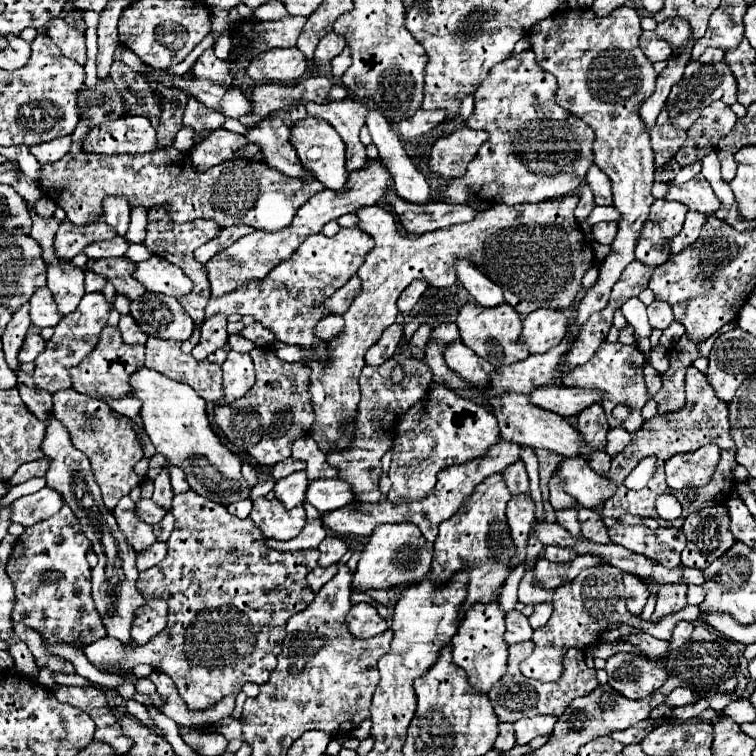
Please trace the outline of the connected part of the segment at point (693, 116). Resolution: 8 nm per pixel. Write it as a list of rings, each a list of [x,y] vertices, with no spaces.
[[[689,62],[685,66],[683,78],[671,88],[671,94],[667,98],[669,122],[679,130],[689,130],[689,126],[699,118],[701,110],[715,100],[723,100],[729,106],[737,102],[737,82],[733,80],[731,70],[725,66],[725,62],[717,62],[717,64]]]

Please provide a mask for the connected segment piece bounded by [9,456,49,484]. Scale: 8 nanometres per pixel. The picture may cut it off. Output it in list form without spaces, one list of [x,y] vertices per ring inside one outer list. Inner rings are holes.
[[[43,456],[43,458],[39,458],[39,460],[33,460],[33,462],[27,462],[27,464],[19,466],[19,470],[13,474],[13,478],[11,478],[9,482],[11,482],[11,484],[21,484],[21,482],[25,482],[25,480],[29,480],[29,478],[45,476],[47,468],[49,468],[49,458]]]

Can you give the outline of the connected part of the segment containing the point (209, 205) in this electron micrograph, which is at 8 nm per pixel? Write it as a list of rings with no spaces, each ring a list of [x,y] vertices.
[[[177,148],[167,150],[155,150],[151,154],[125,154],[125,156],[105,156],[105,154],[85,154],[79,152],[77,156],[63,156],[55,164],[43,166],[43,180],[41,188],[45,190],[49,198],[56,200],[61,206],[69,222],[75,226],[87,226],[91,222],[99,222],[103,218],[103,198],[105,196],[125,196],[131,206],[143,206],[145,210],[151,210],[155,206],[163,206],[175,224],[185,224],[195,218],[207,218],[215,220],[221,228],[235,226],[235,224],[249,224],[251,228],[259,228],[265,232],[277,232],[291,224],[295,212],[315,194],[323,190],[323,184],[319,180],[313,182],[299,182],[293,178],[285,178],[277,170],[269,168],[265,162],[251,162],[251,160],[231,160],[223,162],[219,166],[213,166],[211,170],[199,172],[195,170],[191,158],[187,152],[179,152]]]

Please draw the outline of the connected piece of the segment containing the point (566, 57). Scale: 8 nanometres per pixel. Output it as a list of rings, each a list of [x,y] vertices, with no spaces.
[[[621,6],[605,18],[597,18],[591,10],[559,10],[551,18],[537,22],[529,32],[531,50],[535,52],[537,64],[557,78],[559,88],[555,94],[555,102],[593,128],[595,164],[611,178],[613,208],[621,212],[621,218],[617,220],[619,230],[611,244],[611,252],[603,258],[599,266],[599,278],[595,286],[587,288],[583,300],[579,302],[571,332],[567,332],[561,344],[545,354],[531,354],[523,362],[495,368],[495,374],[491,376],[491,386],[487,386],[487,390],[475,390],[475,386],[467,386],[463,378],[455,378],[455,374],[447,370],[447,364],[443,362],[443,346],[449,346],[459,338],[459,328],[455,324],[441,322],[431,330],[431,340],[425,348],[425,362],[433,372],[433,382],[439,382],[463,396],[481,394],[485,398],[487,394],[507,392],[531,394],[531,390],[547,386],[555,378],[557,368],[563,362],[563,354],[567,354],[583,322],[587,322],[591,314],[605,310],[613,284],[619,280],[621,272],[635,260],[635,242],[639,240],[639,234],[647,220],[649,206],[655,200],[651,194],[655,170],[653,150],[649,142],[649,132],[639,118],[639,106],[653,94],[657,72],[653,70],[651,60],[647,60],[647,56],[639,48],[639,38],[643,32],[639,22],[641,18],[631,6]]]

